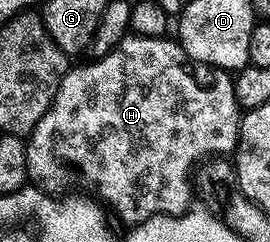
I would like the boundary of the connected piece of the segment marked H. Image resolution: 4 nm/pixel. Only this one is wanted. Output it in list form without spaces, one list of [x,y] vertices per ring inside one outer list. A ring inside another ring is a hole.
[[[126,36],[106,56],[85,61],[85,66],[73,65],[69,69],[58,84],[58,92],[54,96],[50,108],[42,116],[42,120],[38,120],[38,124],[26,138],[25,158],[28,165],[28,178],[39,189],[53,196],[60,196],[65,192],[72,191],[91,192],[101,203],[107,204],[109,207],[112,205],[116,209],[117,216],[122,221],[128,222],[127,224],[145,222],[147,218],[152,218],[156,214],[182,214],[189,209],[191,202],[188,201],[194,198],[194,182],[190,177],[194,167],[207,156],[228,156],[235,151],[236,141],[240,139],[242,111],[234,100],[233,75],[226,70],[217,70],[215,66],[193,62],[188,57],[188,53],[181,48],[179,41],[172,39],[171,42],[170,39],[171,37],[168,36],[163,38]]]

